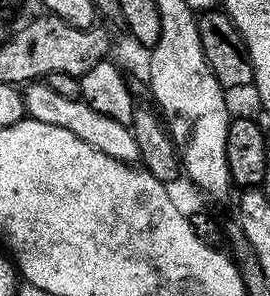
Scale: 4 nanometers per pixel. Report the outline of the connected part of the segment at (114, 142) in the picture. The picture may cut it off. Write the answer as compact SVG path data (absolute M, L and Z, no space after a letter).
M33 81L27 84L22 94L24 106L31 118L46 121L46 125L58 125L62 129L70 129L74 137L82 137L86 145L94 145L94 149L115 159L122 159L131 164L139 160L138 144L134 141L131 127L118 125L118 121L112 120L111 117L102 117L102 113L94 113L94 109L90 109L90 105L86 105L80 99L67 99L54 93L54 89L50 89L44 81Z

